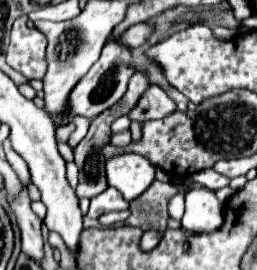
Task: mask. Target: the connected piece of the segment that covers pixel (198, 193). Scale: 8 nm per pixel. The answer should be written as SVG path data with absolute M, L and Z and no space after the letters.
M194 187L186 193L186 213L182 217L182 227L194 233L214 231L222 223L222 203L218 201L216 193Z

